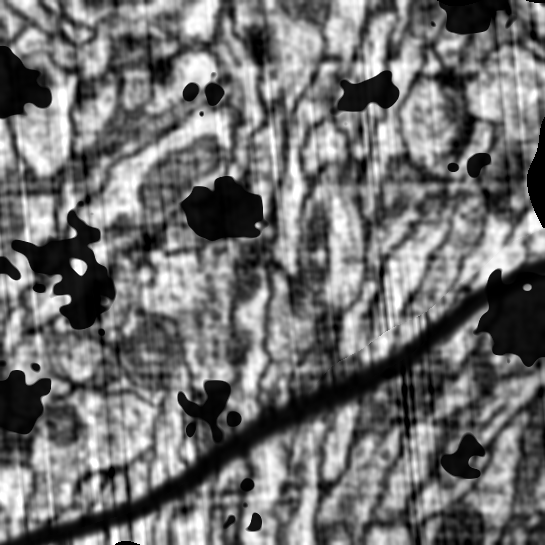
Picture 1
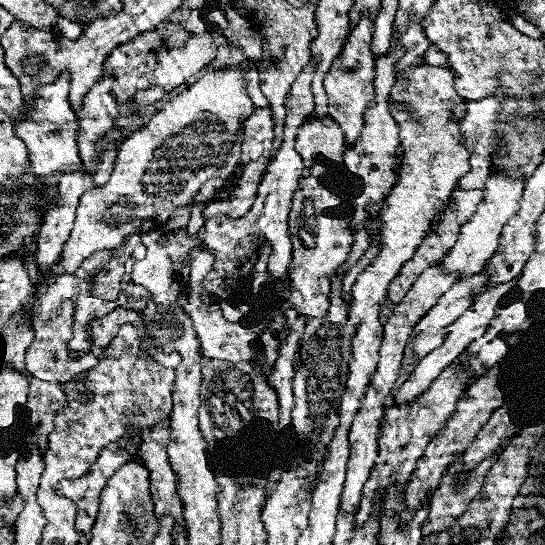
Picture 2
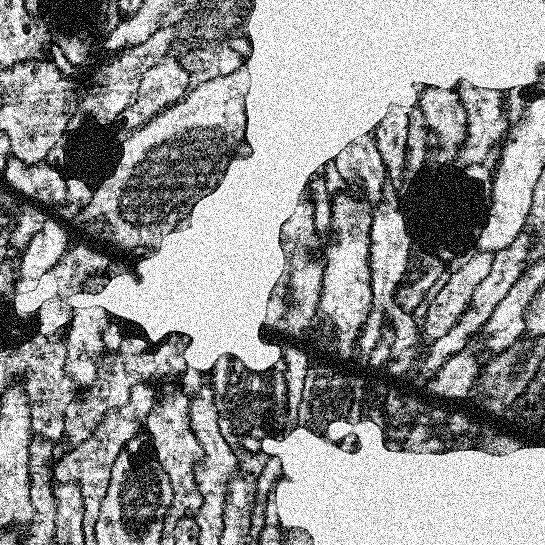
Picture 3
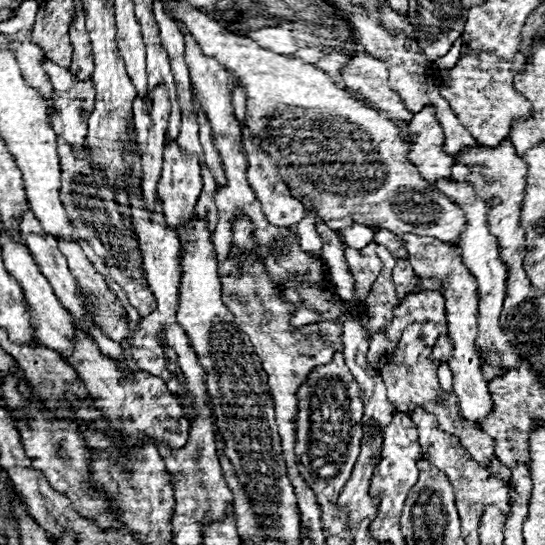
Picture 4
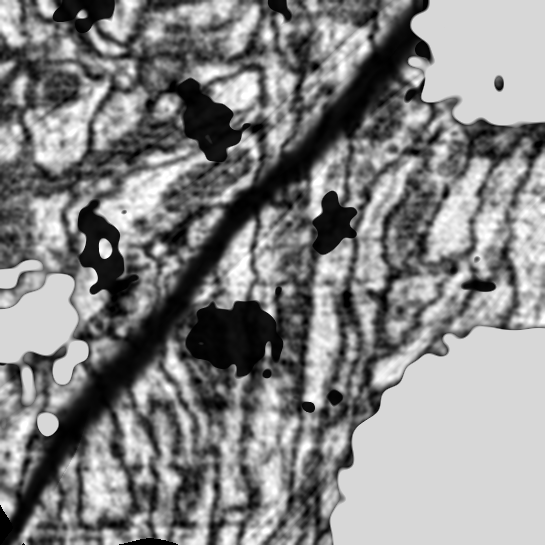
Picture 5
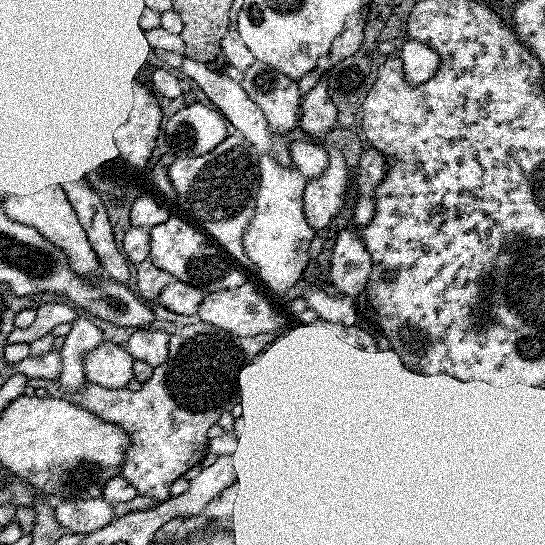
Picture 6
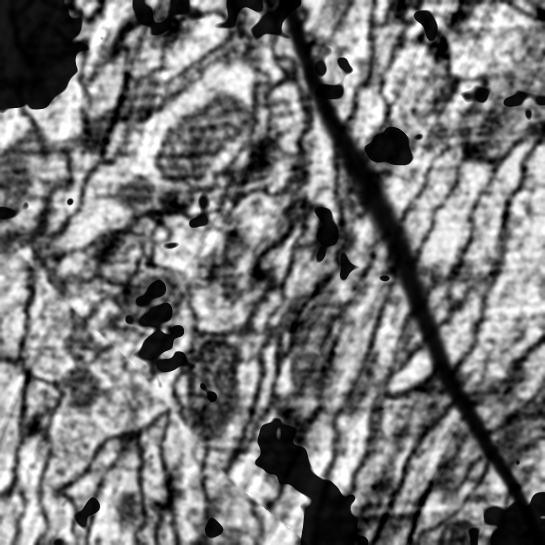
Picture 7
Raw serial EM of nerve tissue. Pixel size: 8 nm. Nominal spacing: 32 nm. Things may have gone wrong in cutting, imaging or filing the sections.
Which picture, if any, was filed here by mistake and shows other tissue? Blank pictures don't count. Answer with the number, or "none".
6

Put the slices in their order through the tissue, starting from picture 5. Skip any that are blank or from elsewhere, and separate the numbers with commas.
5, 1, 7, 2, 3, 4

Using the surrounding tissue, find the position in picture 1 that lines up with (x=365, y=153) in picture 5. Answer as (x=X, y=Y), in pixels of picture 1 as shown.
(x=384, y=230)

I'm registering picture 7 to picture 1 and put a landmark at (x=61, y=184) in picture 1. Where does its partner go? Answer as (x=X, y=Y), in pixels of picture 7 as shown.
(x=74, y=143)

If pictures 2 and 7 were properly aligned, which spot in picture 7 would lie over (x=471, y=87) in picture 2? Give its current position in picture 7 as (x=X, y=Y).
(x=464, y=66)

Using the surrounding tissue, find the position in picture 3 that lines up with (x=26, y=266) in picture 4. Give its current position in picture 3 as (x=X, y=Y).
(x=532, y=272)

